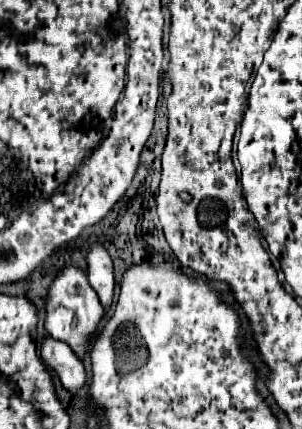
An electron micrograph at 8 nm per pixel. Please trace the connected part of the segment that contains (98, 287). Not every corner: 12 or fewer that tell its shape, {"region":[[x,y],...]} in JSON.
{"region":[[101,242],[87,250],[87,278],[107,310],[113,300],[111,256]]}

